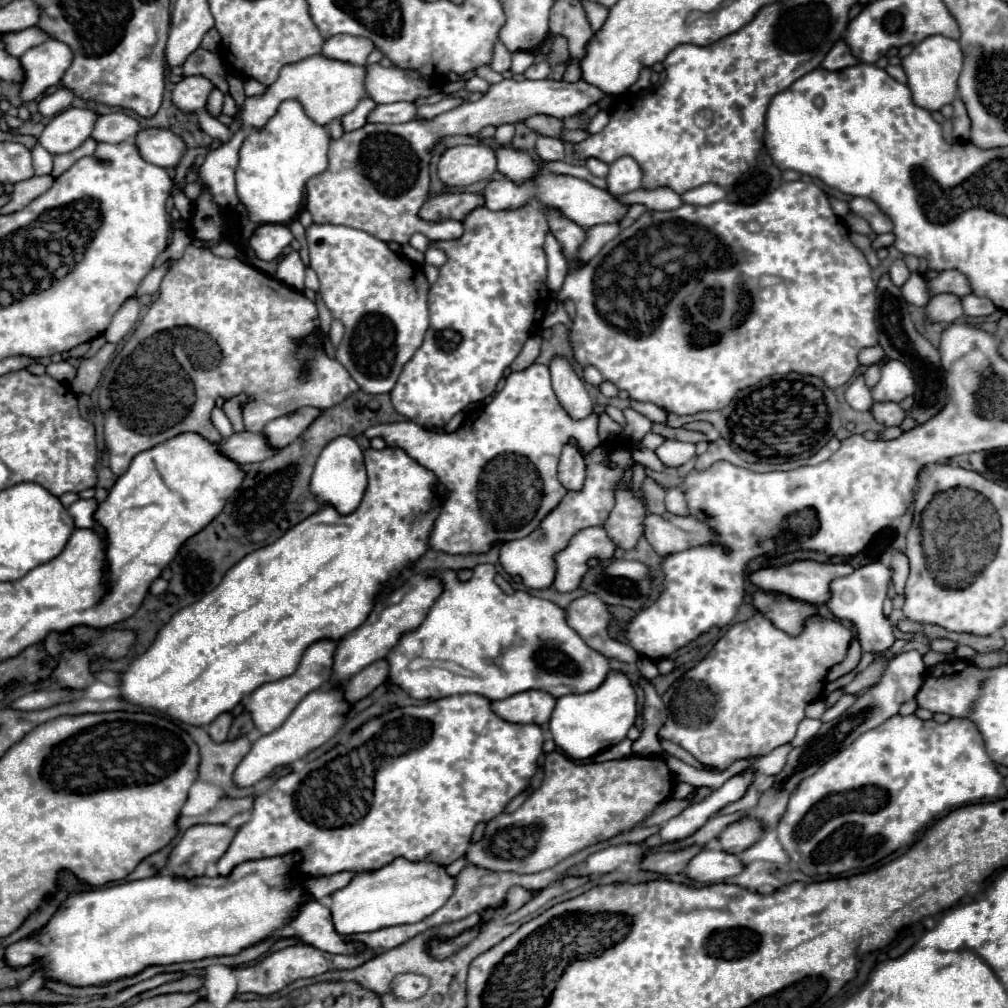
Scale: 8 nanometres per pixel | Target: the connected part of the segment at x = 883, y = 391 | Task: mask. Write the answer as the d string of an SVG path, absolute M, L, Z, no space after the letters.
M888 360L882 364L882 378L872 388L872 398L876 398L876 402L902 402L912 394L914 376L910 368L898 360Z

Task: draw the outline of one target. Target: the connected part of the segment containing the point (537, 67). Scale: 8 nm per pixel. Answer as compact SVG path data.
M540 62L540 64L532 64L532 66L524 72L524 76L526 76L528 80L542 80L542 78L548 76L548 72L550 72L548 62Z

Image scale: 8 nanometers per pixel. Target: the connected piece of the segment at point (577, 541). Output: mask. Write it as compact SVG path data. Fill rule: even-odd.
M586 528L580 530L572 542L554 556L556 560L556 580L554 586L558 592L572 592L582 582L582 576L588 572L588 560L598 556L598 560L614 558L614 544L606 536L604 528Z

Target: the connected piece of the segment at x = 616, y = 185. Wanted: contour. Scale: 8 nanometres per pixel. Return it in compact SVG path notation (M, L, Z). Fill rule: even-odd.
M622 156L610 164L610 174L606 178L608 192L614 196L634 192L642 186L642 172L634 158Z

